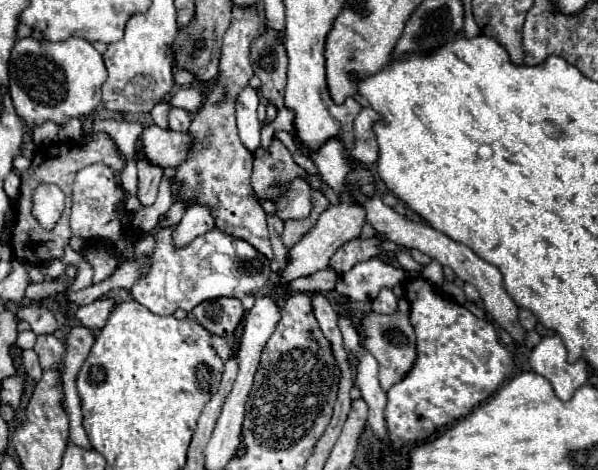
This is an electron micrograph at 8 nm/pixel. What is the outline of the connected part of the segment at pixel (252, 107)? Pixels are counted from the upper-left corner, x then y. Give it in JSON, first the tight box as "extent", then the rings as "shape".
{"extent":[237,87,261,151],"shape":[[[245,87],[239,97],[237,97],[237,129],[239,129],[239,137],[241,143],[249,149],[255,151],[259,147],[259,131],[261,131],[261,123],[257,119],[257,105],[259,105],[259,95],[257,89],[253,87]]]}

